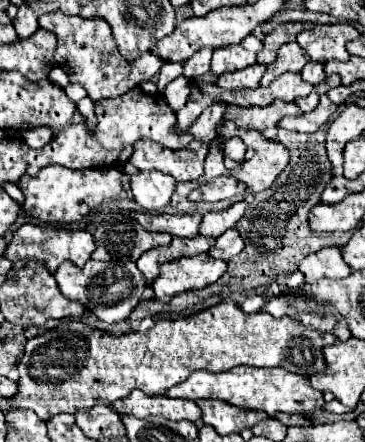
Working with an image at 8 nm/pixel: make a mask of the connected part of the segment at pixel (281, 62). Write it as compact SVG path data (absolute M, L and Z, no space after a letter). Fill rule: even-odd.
M289 42L289 44L281 46L281 50L277 54L277 60L267 66L267 72L261 78L261 86L269 86L277 76L281 76L285 72L299 74L309 60L311 58L303 52L303 48L297 42Z

